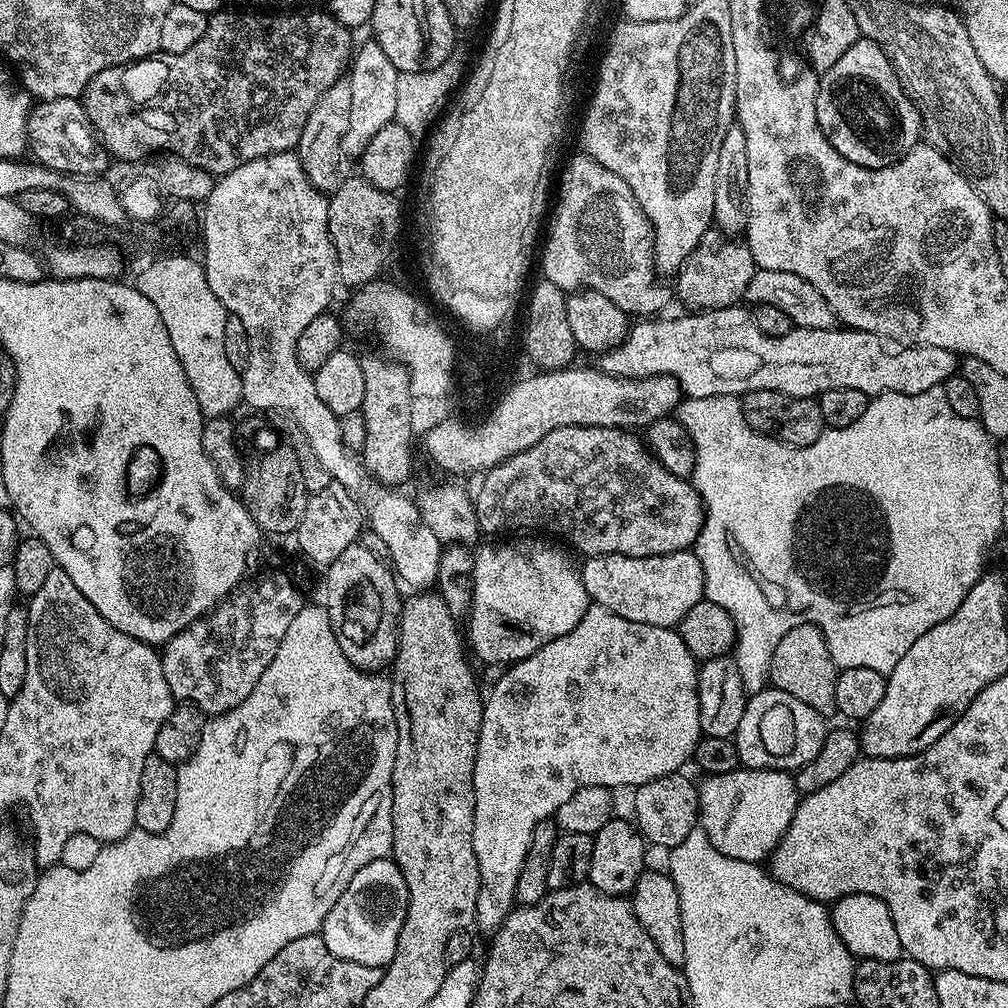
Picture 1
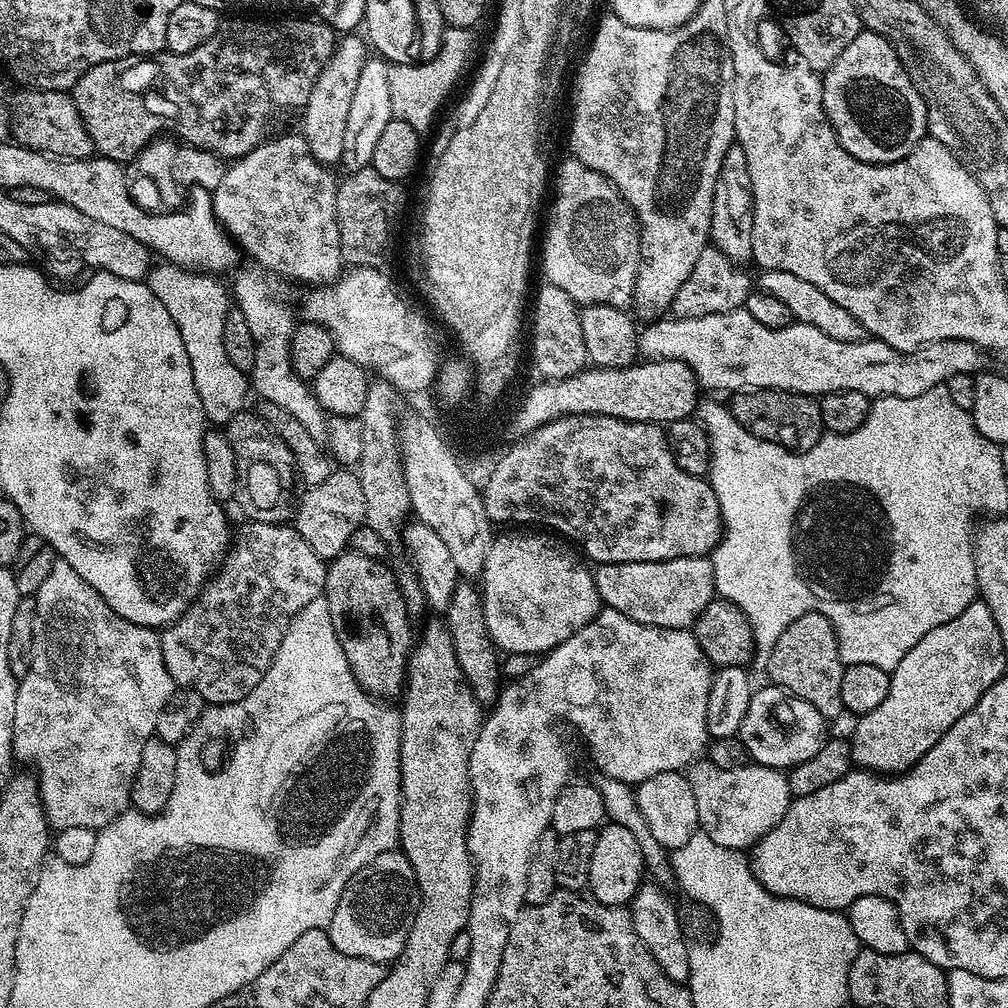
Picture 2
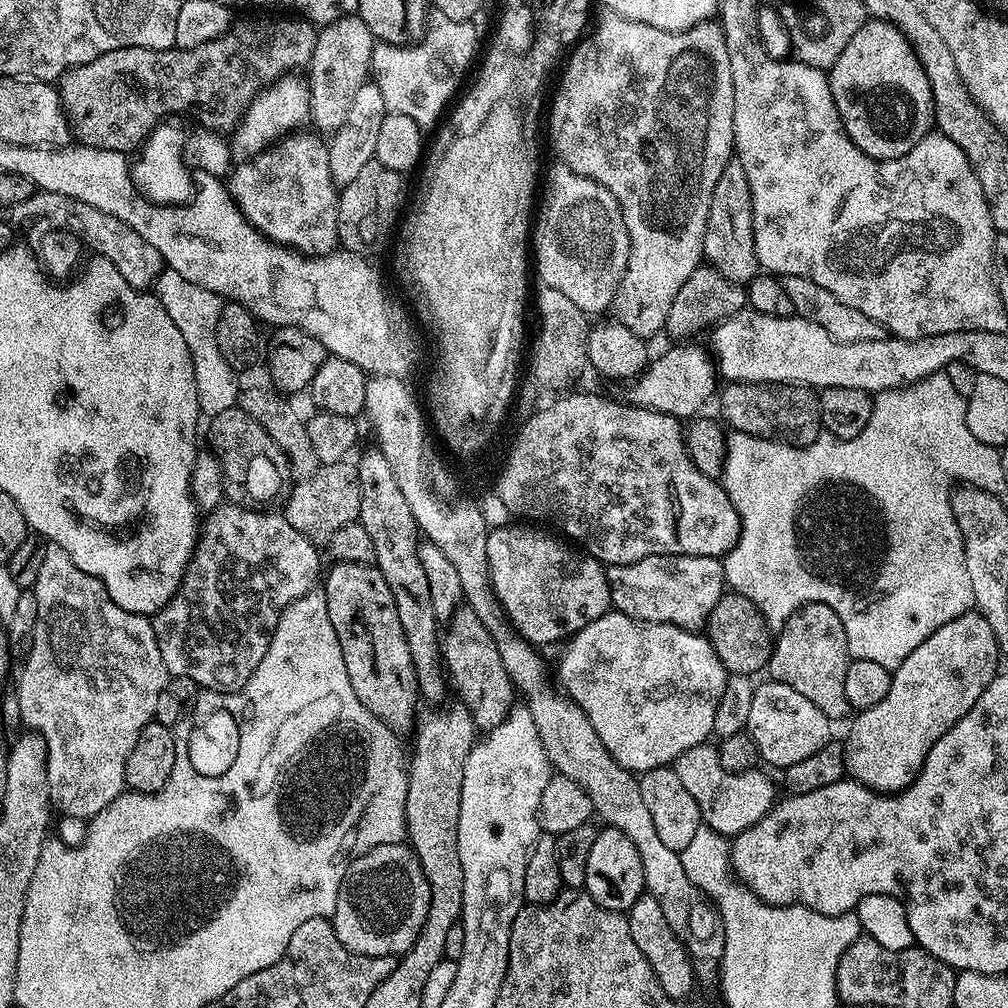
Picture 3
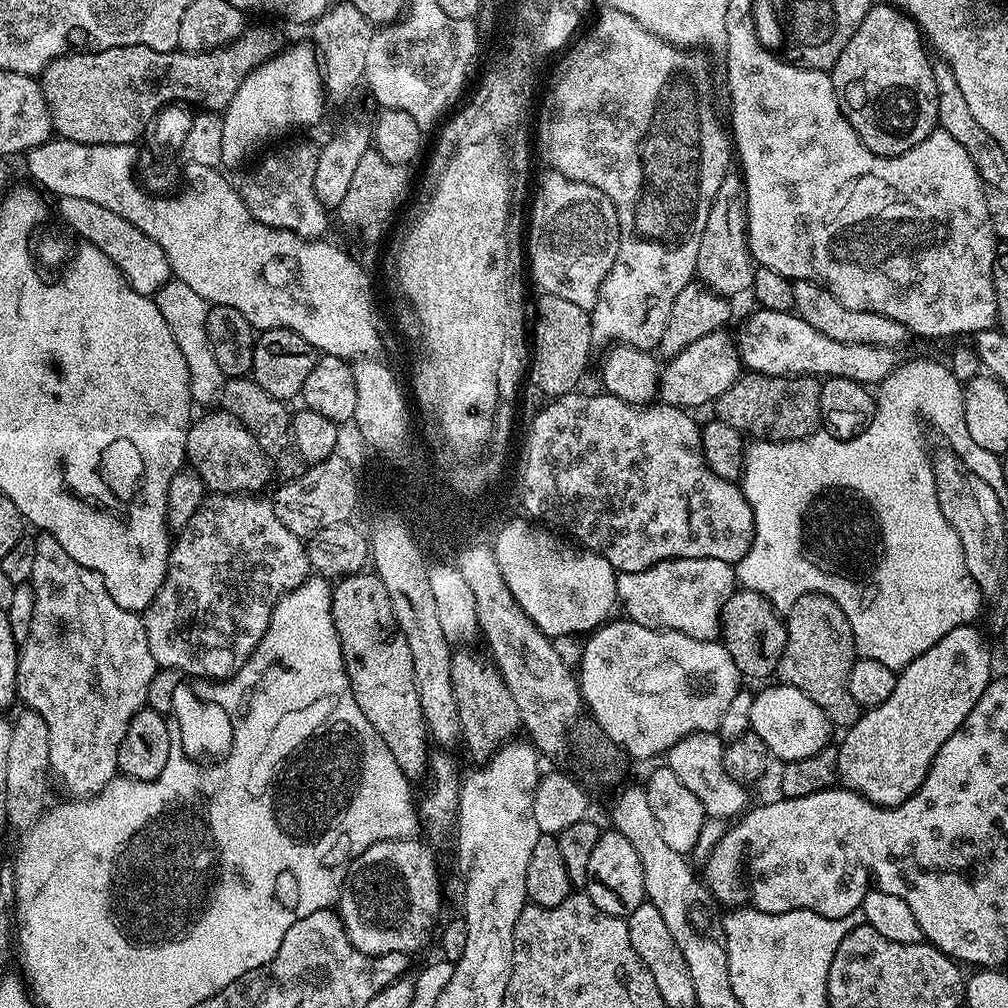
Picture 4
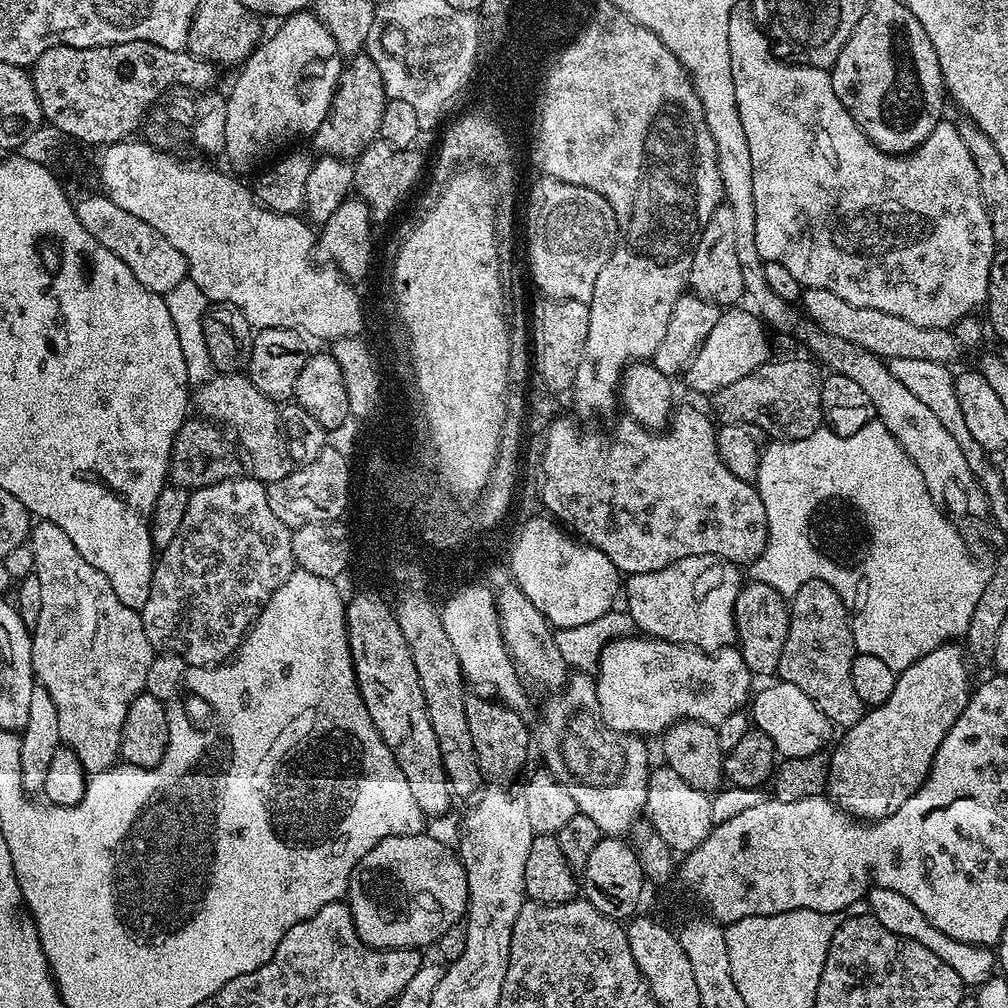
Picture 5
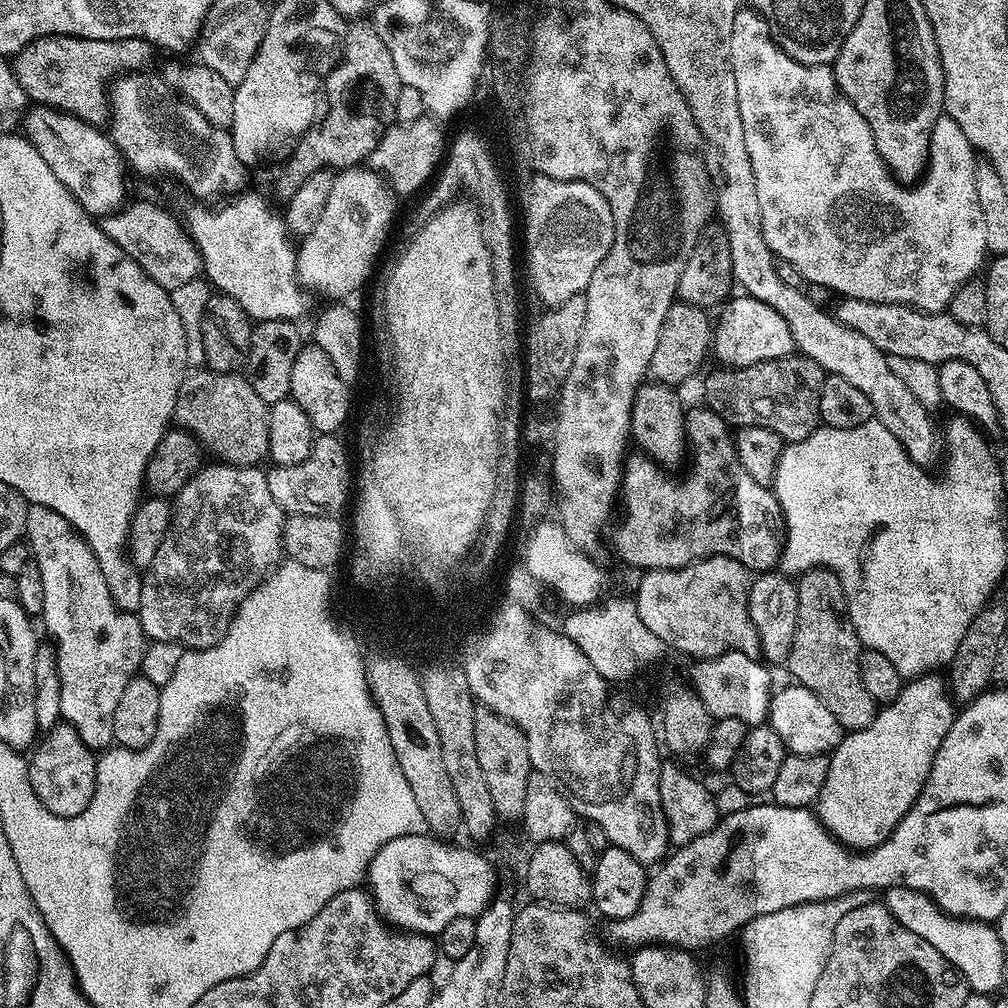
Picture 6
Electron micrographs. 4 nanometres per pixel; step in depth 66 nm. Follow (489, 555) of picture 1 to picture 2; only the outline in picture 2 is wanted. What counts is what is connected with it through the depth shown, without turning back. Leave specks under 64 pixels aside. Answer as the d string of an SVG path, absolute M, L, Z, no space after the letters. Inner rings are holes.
M536 530L505 532L508 532L505 536L497 535L493 539L482 573L488 636L501 653L547 654L599 614L602 601L596 589L596 577L593 569L567 543L551 535L539 536Z

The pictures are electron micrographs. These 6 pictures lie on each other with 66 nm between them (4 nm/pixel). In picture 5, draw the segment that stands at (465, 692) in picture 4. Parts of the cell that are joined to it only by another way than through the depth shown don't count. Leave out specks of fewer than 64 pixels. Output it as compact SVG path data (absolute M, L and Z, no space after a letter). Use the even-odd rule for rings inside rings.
M466 695L466 723L470 726L470 738L474 738L474 754L485 777L492 782L508 782L520 772L530 752L530 728L524 725L521 713L500 703L495 698Z

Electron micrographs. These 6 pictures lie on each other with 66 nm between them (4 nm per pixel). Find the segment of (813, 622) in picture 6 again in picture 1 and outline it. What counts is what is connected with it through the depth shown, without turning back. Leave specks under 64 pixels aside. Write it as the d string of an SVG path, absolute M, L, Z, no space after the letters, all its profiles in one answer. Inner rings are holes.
M799 624L794 626L794 630L790 630L790 634L782 634L778 646L774 646L768 678L771 687L786 694L794 694L798 702L806 702L810 710L818 710L820 716L828 718L836 712L834 686L837 671L819 628L815 624Z

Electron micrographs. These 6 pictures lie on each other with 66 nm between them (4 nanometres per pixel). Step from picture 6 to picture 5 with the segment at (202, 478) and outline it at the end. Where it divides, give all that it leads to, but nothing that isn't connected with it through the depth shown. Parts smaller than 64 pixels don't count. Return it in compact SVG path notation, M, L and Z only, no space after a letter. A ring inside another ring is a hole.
M241 474L195 489L186 502L178 532L165 548L159 549L152 566L150 592L144 607L139 609L146 638L150 638L153 649L161 653L173 652L193 668L223 664L239 648L264 603L295 568L292 529L270 510L268 489L261 481Z

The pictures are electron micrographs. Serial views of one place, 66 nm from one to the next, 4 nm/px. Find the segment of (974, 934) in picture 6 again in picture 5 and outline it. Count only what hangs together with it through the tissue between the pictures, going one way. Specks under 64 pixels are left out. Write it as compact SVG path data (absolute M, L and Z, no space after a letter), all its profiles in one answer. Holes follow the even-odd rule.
M873 886L868 889L867 904L867 911L870 915L878 922L882 922L882 926L886 926L886 930L890 930L890 934L910 938L914 942L926 946L926 950L938 954L938 958L942 958L942 962L946 962L946 966L950 966L950 970L954 970L954 974L958 974L958 978L962 978L965 986L979 986L992 979L994 975L994 956L987 947L963 944L946 934L942 934L942 930L934 927L922 912L914 906L914 902L910 902L910 898L902 898L902 894L898 894L898 890L886 890Z

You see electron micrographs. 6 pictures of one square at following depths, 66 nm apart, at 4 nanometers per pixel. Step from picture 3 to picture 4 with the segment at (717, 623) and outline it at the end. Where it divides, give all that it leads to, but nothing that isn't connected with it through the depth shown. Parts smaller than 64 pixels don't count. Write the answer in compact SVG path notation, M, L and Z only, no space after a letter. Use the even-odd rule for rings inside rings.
M740 588L720 608L719 639L724 649L734 658L741 677L748 680L764 680L776 676L782 650L786 646L786 624L781 613L762 594L749 588Z

